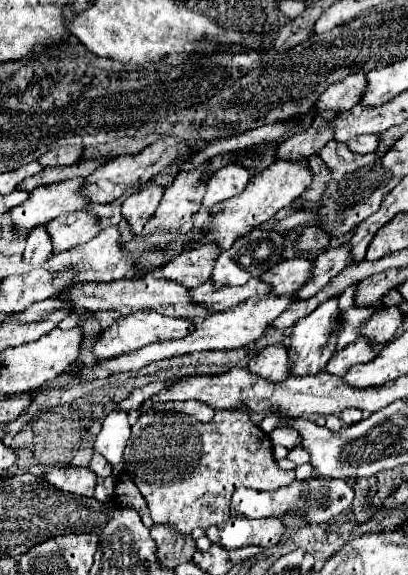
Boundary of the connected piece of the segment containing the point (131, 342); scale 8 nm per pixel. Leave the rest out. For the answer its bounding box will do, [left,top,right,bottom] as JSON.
[92,310,194,360]

